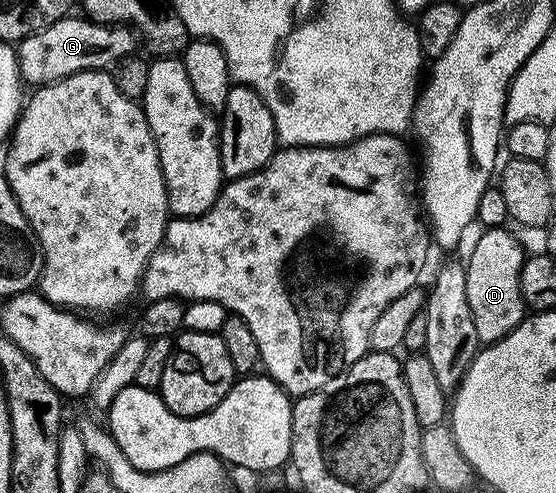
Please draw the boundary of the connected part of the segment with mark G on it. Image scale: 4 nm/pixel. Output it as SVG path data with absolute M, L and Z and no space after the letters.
M64 17L29 37L20 39L17 44L19 77L24 84L38 89L47 83L56 83L73 73L101 71L110 68L119 59L132 54L137 47L137 39L131 28L106 23L93 23L86 17L71 19Z

